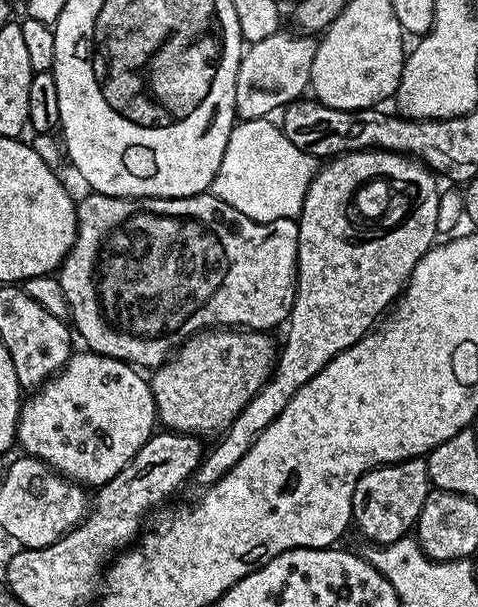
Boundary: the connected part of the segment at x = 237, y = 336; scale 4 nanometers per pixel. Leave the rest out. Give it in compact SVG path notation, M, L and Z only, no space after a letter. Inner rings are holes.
M237 327L203 329L178 346L171 360L153 370L149 378L150 390L154 396L154 412L167 430L193 435L199 439L213 438L225 433L226 428L244 411L246 404L270 380L276 364L276 345L269 341L262 331L243 331Z

